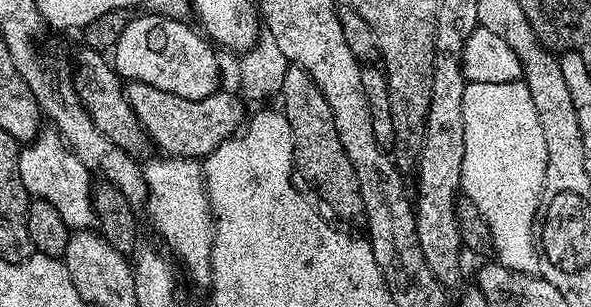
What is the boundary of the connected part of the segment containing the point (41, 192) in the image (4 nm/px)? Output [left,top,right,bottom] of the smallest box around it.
[19,130,95,230]

